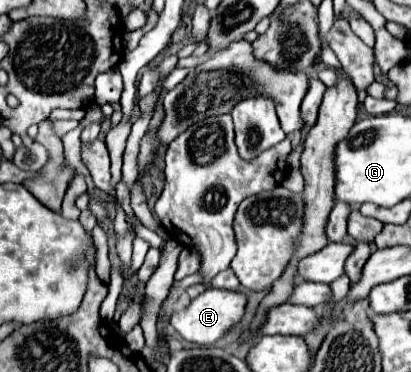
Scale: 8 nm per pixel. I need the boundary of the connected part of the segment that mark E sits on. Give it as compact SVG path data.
M207 288L201 296L197 296L185 310L179 310L171 316L171 326L189 342L209 346L217 342L221 336L225 336L245 314L247 306L247 294L233 292L233 290L219 290L219 288Z

